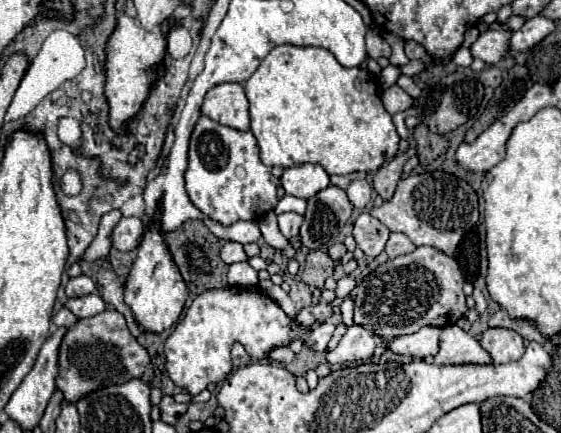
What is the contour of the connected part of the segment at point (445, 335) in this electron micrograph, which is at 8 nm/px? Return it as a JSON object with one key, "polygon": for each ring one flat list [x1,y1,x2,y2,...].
{"polygon":[[447,325,441,333,441,347,435,355,435,365,487,365,493,363,491,355,479,345,477,339,467,335,459,325]]}

